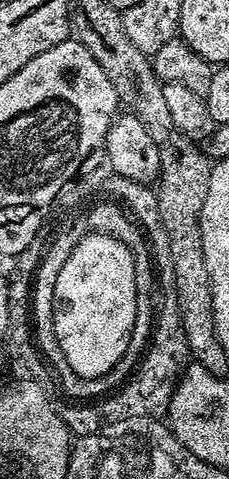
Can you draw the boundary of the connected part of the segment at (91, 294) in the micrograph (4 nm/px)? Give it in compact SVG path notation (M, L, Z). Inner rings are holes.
M88 231L77 242L73 254L65 258L65 266L61 266L57 274L57 286L53 286L53 328L69 366L81 378L87 379L97 379L113 370L129 346L136 314L137 282L133 254L117 238L104 232Z

